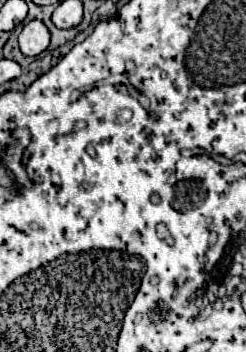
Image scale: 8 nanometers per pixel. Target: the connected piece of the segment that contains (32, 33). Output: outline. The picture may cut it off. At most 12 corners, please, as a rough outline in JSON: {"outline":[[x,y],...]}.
{"outline":[[31,20],[19,34],[25,56],[39,56],[49,46],[49,30]]}

